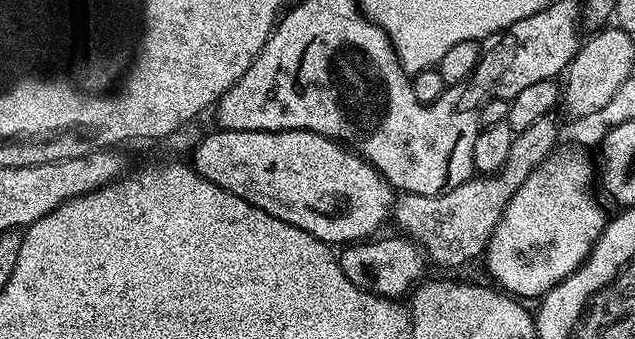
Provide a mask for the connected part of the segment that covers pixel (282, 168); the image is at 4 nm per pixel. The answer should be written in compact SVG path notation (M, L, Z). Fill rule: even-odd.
M306 130L215 131L193 150L190 163L199 176L214 182L214 186L250 202L250 206L258 206L258 210L266 210L266 214L274 214L274 218L282 218L282 222L298 226L298 230L329 246L345 246L367 241L379 233L376 231L384 223L389 223L394 207L392 185L386 182L386 178L377 168L370 166L361 156L345 148L337 140Z

